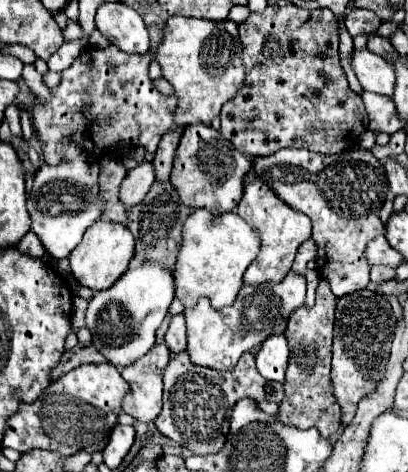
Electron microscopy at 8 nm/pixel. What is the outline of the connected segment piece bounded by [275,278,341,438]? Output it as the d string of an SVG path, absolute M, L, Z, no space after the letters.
M319 282L317 300L311 308L301 306L291 314L285 328L285 338L291 348L291 358L287 366L287 376L283 382L285 398L279 404L279 414L275 416L285 426L295 428L317 428L325 438L335 434L341 426L341 408L333 396L333 386L329 382L331 368L331 340L333 340L333 314L335 314L337 298L331 294L327 282Z

